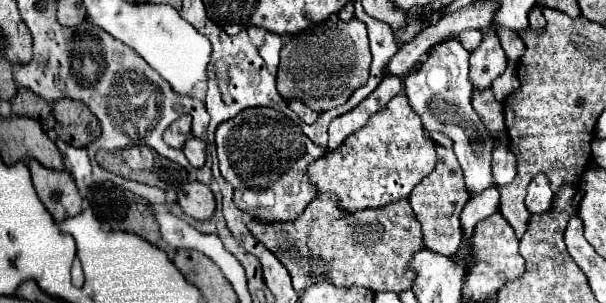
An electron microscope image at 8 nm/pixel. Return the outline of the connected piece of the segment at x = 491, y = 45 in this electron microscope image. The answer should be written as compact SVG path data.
M487 28L481 32L483 32L483 40L471 52L471 58L469 58L469 64L471 64L469 78L475 90L491 88L491 82L507 68L507 56L499 44L499 38L495 36L495 30Z

